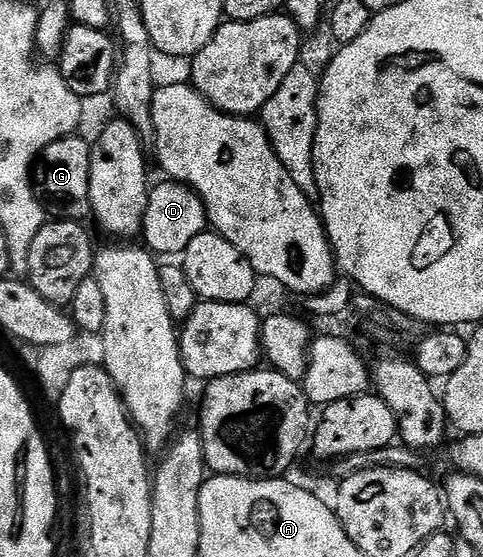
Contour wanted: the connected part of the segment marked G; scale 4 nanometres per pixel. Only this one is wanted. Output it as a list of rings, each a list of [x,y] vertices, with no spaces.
[[[80,134],[58,138],[58,142],[50,142],[50,146],[40,151],[34,165],[32,182],[36,195],[40,197],[53,217],[84,222],[92,216],[91,169],[92,144],[84,141]]]

